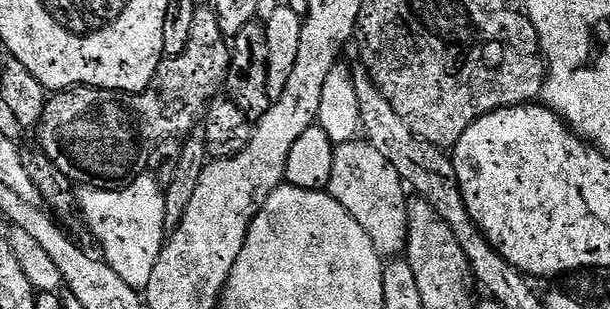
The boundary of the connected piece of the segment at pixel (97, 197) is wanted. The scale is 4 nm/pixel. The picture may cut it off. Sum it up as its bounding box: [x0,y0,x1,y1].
[78,175,167,291]

